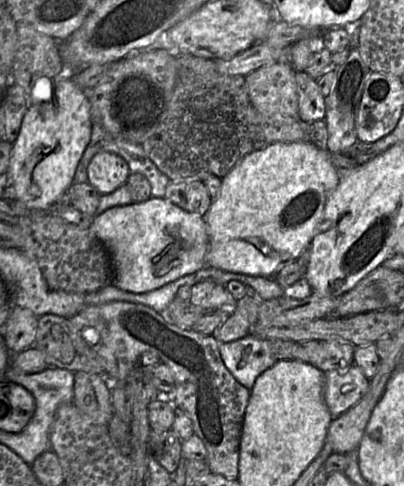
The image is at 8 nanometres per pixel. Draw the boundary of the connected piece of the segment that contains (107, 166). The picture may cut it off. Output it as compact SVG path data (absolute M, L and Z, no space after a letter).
M110 152L95 154L87 167L88 183L101 195L112 193L126 184L130 174L128 163Z

